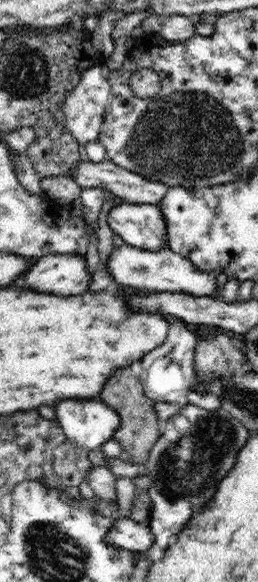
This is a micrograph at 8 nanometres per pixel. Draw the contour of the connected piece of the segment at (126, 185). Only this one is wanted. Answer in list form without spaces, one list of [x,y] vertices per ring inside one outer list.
[[[110,160],[99,163],[81,161],[70,172],[70,177],[82,189],[102,188],[106,193],[112,193],[120,202],[128,204],[155,204],[166,196],[169,187],[155,183],[139,174],[122,169]]]

